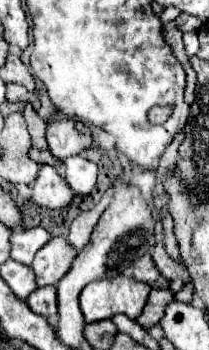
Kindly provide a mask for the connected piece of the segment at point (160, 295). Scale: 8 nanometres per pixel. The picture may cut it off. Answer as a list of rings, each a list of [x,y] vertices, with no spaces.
[[[152,288],[150,296],[148,296],[148,302],[146,302],[142,314],[136,318],[136,322],[138,322],[142,328],[146,328],[146,330],[148,330],[150,326],[158,324],[158,320],[162,318],[162,312],[164,312],[164,308],[166,308],[166,304],[168,304],[172,298],[174,298],[174,296],[172,296],[170,290],[156,290],[156,288]]]

